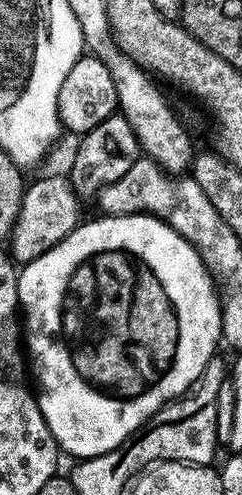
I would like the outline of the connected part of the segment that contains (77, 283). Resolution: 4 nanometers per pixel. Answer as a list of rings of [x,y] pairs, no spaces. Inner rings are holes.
[[[100,215],[97,218],[97,221],[85,220],[77,225],[73,233],[66,235],[66,239],[59,241],[50,251],[46,251],[38,259],[27,262],[19,270],[16,279],[22,325],[26,330],[26,349],[30,354],[31,364],[32,361],[36,364],[36,373],[40,376],[40,389],[38,388],[40,410],[44,422],[54,435],[57,446],[63,452],[65,449],[66,452],[73,453],[73,458],[76,459],[102,455],[118,447],[138,426],[150,420],[163,405],[189,392],[199,381],[208,360],[217,356],[216,344],[221,344],[222,341],[220,327],[222,305],[219,300],[216,302],[216,289],[212,286],[213,274],[200,258],[200,252],[185,237],[178,235],[178,231],[169,227],[168,222],[151,215],[126,217]]]

